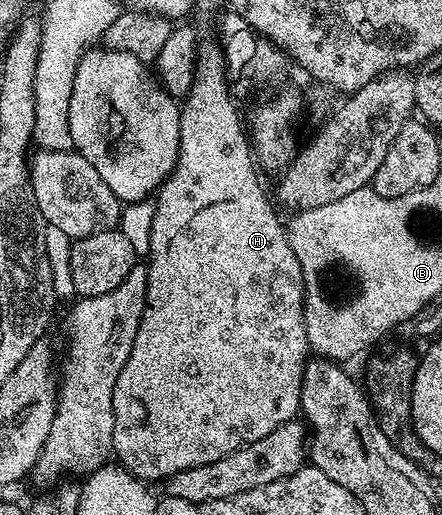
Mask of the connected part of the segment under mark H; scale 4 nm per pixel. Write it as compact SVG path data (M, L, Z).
M217 40L206 41L203 45L201 42L196 49L190 91L180 105L182 114L180 115L178 158L172 172L156 190L155 215L152 220L151 245L146 265L148 283L144 315L140 319L140 327L136 331L132 351L112 391L113 456L117 458L125 472L133 473L135 478L143 483L158 480L161 482L188 467L204 467L204 463L216 463L216 459L224 459L224 455L236 451L241 445L247 445L256 439L264 439L268 431L276 431L276 427L280 427L284 422L295 420L302 408L302 380L311 347L306 334L304 286L300 263L290 246L287 226L278 218L279 210L271 198L271 202L266 198L266 189L258 178L259 170L252 156L252 141L248 136L244 117L238 114L238 109L234 106L234 97L230 94L229 83L231 84L228 80L226 54L221 44Z

